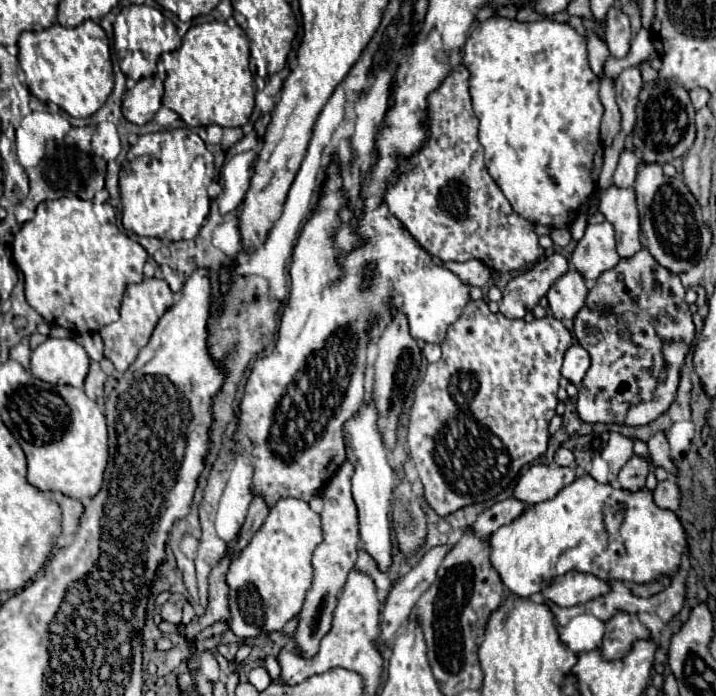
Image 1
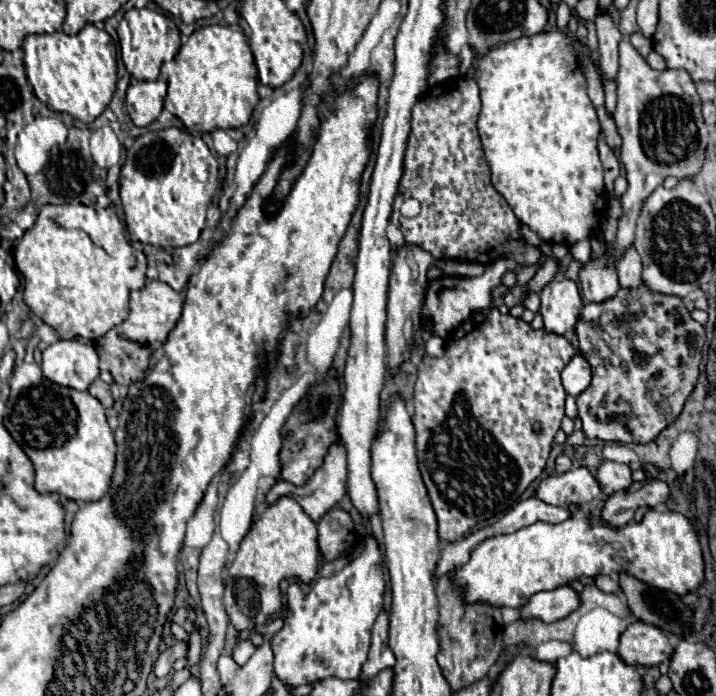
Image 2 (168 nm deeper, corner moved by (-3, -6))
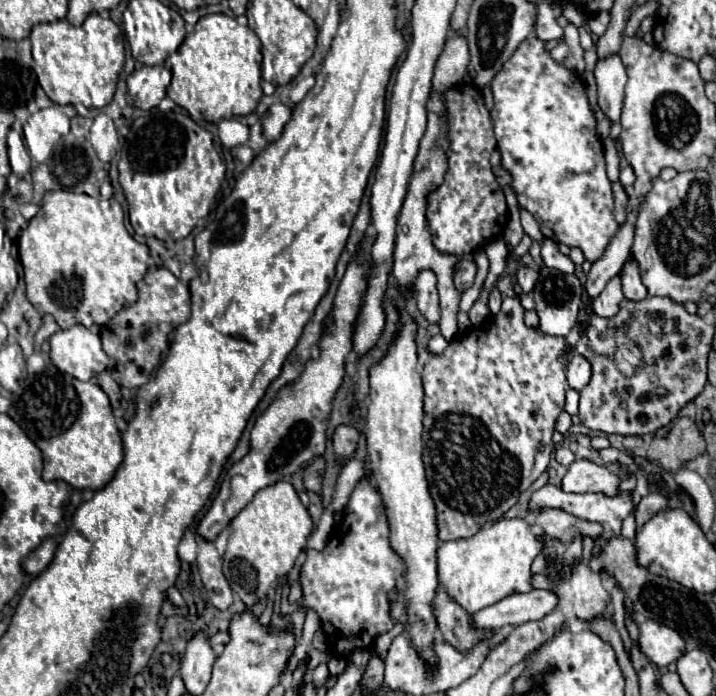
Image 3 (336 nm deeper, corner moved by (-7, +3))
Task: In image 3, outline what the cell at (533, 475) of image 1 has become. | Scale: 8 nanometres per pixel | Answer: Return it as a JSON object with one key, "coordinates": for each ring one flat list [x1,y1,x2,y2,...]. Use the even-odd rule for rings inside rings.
{"coordinates":[[587,459,571,463,561,489,567,493,603,493,603,495,617,495,621,479,607,471,603,465,595,465]]}

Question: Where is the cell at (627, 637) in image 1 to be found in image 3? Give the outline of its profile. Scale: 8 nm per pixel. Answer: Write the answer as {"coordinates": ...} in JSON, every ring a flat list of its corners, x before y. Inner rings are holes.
{"coordinates":[[645,621,639,625,641,651,659,667,667,667,685,653,685,641,673,629,657,621]]}

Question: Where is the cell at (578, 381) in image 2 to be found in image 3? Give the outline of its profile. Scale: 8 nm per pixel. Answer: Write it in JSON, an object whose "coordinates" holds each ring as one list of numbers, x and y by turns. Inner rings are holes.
{"coordinates":[[575,353,575,355,569,357,565,375,567,375,569,387,575,389,575,391,581,391,589,383,589,379,591,379,591,365,589,365,589,361,585,357]]}

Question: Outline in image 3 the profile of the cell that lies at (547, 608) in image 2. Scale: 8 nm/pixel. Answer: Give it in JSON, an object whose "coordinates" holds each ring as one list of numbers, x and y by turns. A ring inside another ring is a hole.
{"coordinates":[[529,591,515,593,507,599,485,607,471,615,473,629,501,629,517,627,527,621,537,621,545,617,557,605,557,597,551,591]]}

